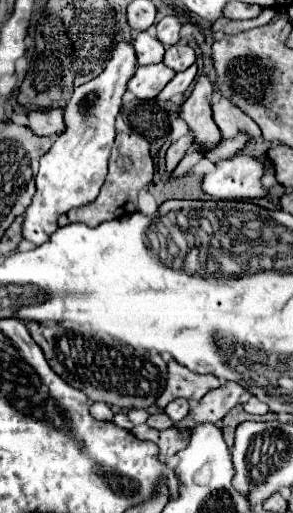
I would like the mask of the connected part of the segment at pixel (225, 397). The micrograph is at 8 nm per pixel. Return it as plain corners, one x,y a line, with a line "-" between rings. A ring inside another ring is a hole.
229,382
227,388
217,388
207,392
197,406
193,406
187,414
187,418
183,418
179,424
175,424
177,430
187,430
193,432
195,426
199,424
214,423
221,430
223,429
222,419
233,406
239,404
239,396
241,396
243,388
237,382

